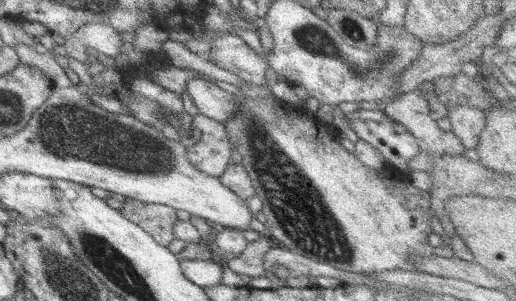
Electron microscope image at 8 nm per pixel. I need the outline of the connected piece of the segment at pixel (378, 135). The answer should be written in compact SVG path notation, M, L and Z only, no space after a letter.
M344 115L344 123L357 139L377 148L385 162L410 172L408 161L419 153L415 138L398 123L385 117L381 122L351 119Z

